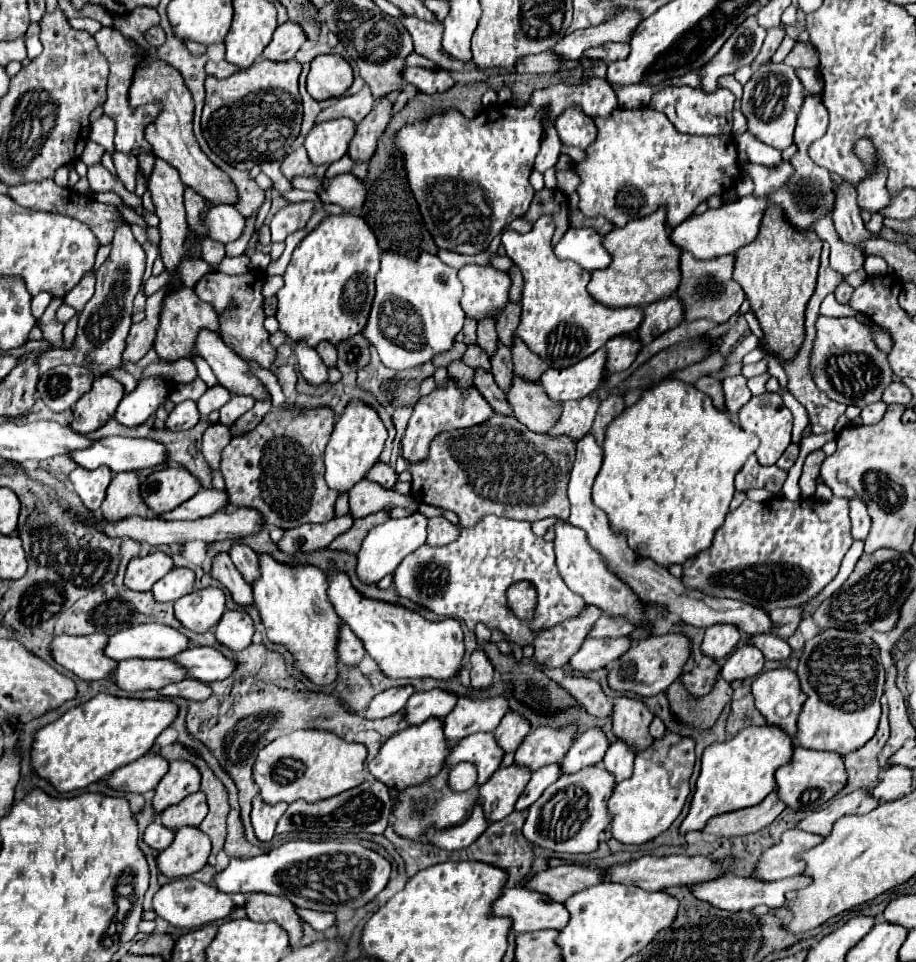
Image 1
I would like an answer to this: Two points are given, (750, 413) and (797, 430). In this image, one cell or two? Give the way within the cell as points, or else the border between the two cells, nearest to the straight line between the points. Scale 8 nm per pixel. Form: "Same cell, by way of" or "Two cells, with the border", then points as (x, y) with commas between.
Two cells, with the border (778, 392), (783, 399), (784, 405), (786, 405), (790, 409), (793, 415), (791, 443)

